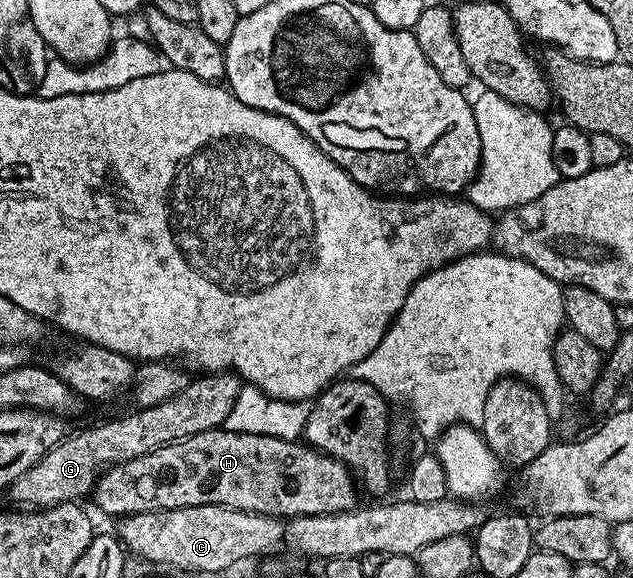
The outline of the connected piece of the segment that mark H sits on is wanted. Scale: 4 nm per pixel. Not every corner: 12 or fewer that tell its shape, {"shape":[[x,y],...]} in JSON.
{"shape":[[192,434],[109,465],[113,518],[209,504],[349,512],[356,476],[305,442]]}

